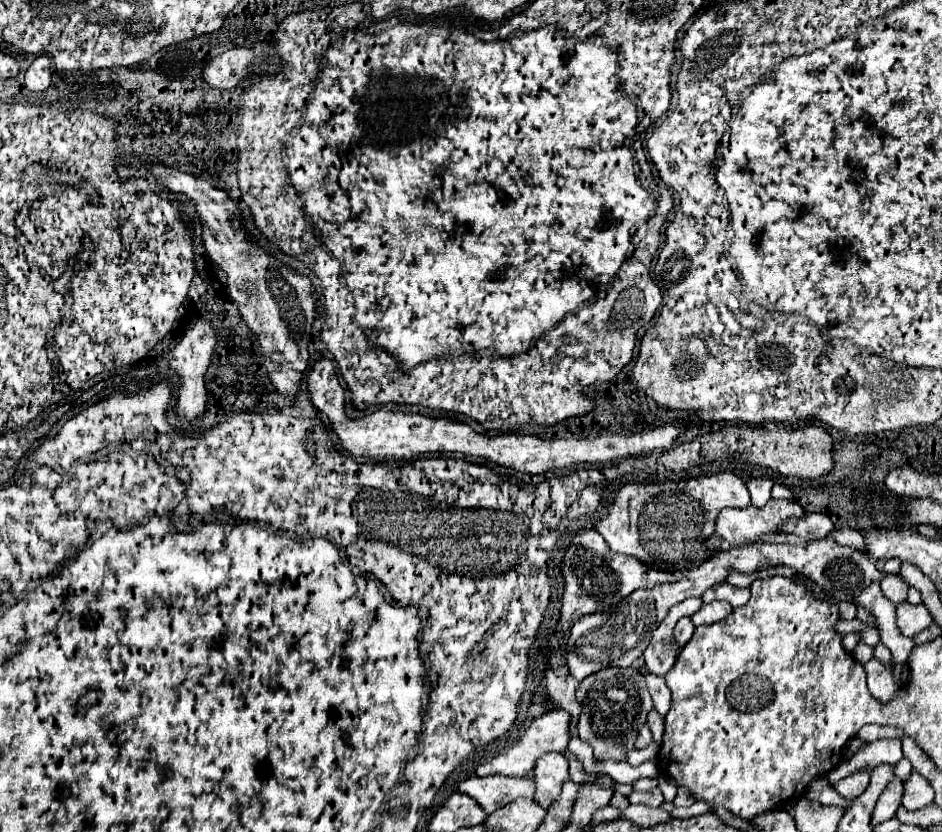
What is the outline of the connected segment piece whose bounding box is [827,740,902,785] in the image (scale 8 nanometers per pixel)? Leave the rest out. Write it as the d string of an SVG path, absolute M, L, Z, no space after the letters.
M876 740L870 742L866 748L858 750L850 760L842 760L827 775L828 781L834 785L842 778L846 778L850 772L856 772L860 768L872 768L878 764L896 764L902 758L900 740Z

